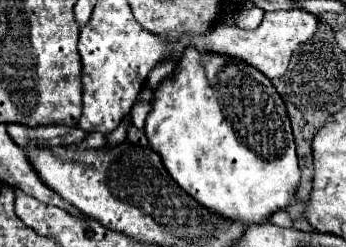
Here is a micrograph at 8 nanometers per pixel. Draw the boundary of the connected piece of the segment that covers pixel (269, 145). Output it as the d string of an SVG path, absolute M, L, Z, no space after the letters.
M187 47L187 53L183 53L175 71L153 95L153 109L145 121L145 135L149 147L161 155L169 175L185 193L205 209L225 219L241 221L245 227L261 225L271 213L285 209L299 187L301 171L285 103L261 71L255 71L237 59L199 55L199 51Z

